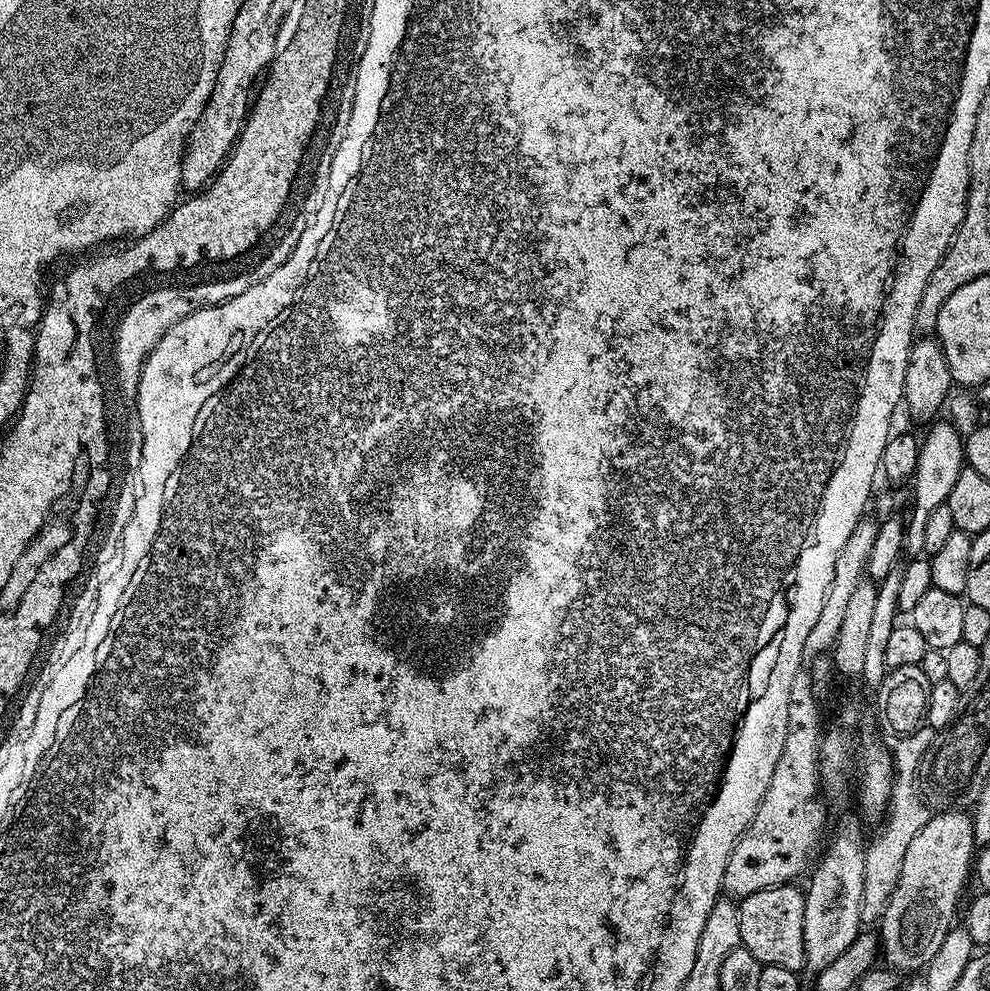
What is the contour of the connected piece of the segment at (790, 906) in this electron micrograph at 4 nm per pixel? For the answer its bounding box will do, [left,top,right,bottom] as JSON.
[739,883,805,973]

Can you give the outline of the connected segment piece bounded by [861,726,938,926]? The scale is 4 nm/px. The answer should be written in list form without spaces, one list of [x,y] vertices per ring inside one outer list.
[[[921,726],[914,732],[901,735],[892,754],[892,796],[888,799],[888,810],[883,817],[884,825],[880,833],[869,843],[865,854],[865,882],[863,883],[861,918],[868,926],[875,925],[884,915],[886,906],[898,886],[898,876],[902,874],[902,862],[906,858],[906,849],[922,826],[926,826],[930,815],[929,805],[922,795],[920,766],[932,741],[938,735],[937,729]]]

